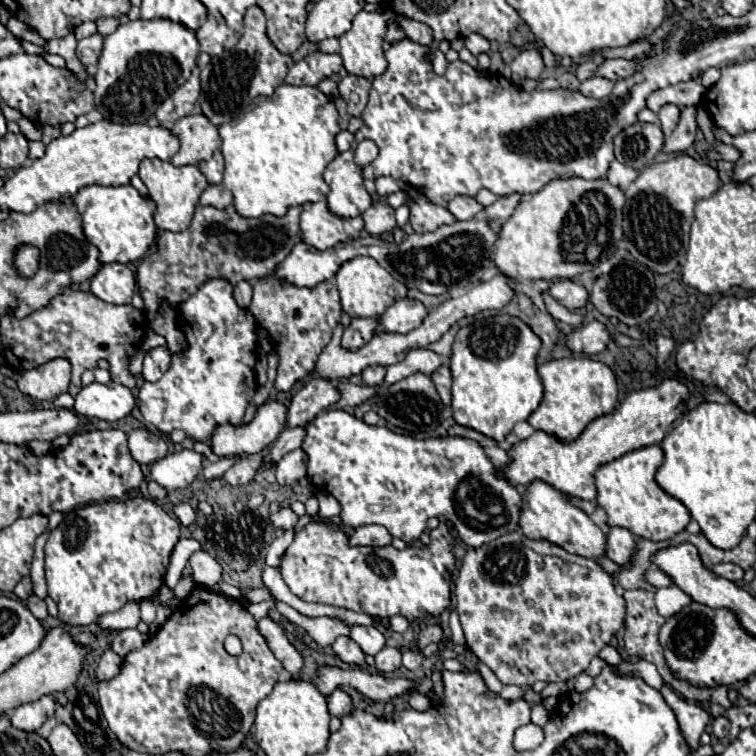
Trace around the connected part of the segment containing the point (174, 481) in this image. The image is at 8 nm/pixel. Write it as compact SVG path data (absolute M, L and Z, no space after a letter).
M184 448L180 452L172 452L160 458L158 462L154 462L150 476L170 492L184 490L202 474L204 460L206 458L196 450Z

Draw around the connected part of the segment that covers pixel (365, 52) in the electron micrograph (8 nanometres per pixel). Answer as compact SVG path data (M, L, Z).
M360 10L352 20L352 28L340 36L340 56L348 74L374 80L380 76L388 62L384 58L382 42L386 24L396 20L392 12L366 12Z

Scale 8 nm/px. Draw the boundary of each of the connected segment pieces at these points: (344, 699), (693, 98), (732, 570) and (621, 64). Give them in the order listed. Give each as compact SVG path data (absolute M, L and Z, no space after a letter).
M334 690L332 696L328 698L328 712L330 716L344 716L346 712L350 712L352 708L352 702L350 702L350 696L342 690Z
M688 80L688 82L678 82L678 84L672 84L668 88L662 88L662 90L656 90L648 96L646 100L646 108L650 108L652 112L658 112L664 104L676 104L676 106L698 106L704 98L704 92L706 88L694 80Z
M716 564L716 568L712 568L712 572L716 572L722 578L728 578L730 582L738 582L744 576L744 570L736 564Z
M618 58L618 60L604 60L598 66L598 70L594 72L594 76L604 76L604 78L616 82L616 80L628 78L636 68L638 68L638 62L634 62L634 60L622 60L622 58Z

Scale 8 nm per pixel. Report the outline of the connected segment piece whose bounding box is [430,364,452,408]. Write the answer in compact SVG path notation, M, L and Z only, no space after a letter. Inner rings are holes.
M444 364L444 366L440 366L430 378L432 378L432 382L434 382L434 386L436 386L436 390L438 390L442 402L444 402L444 406L448 408L448 406L450 406L450 384L452 384L450 368Z

